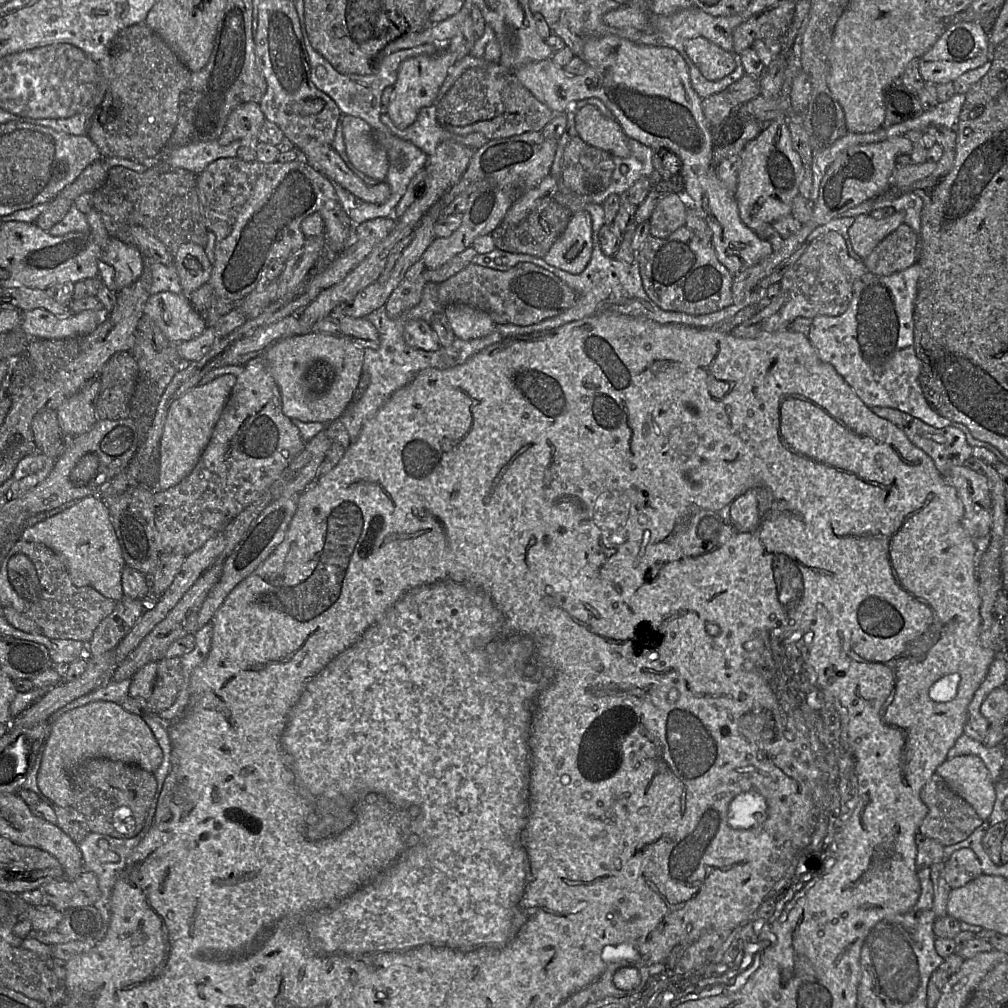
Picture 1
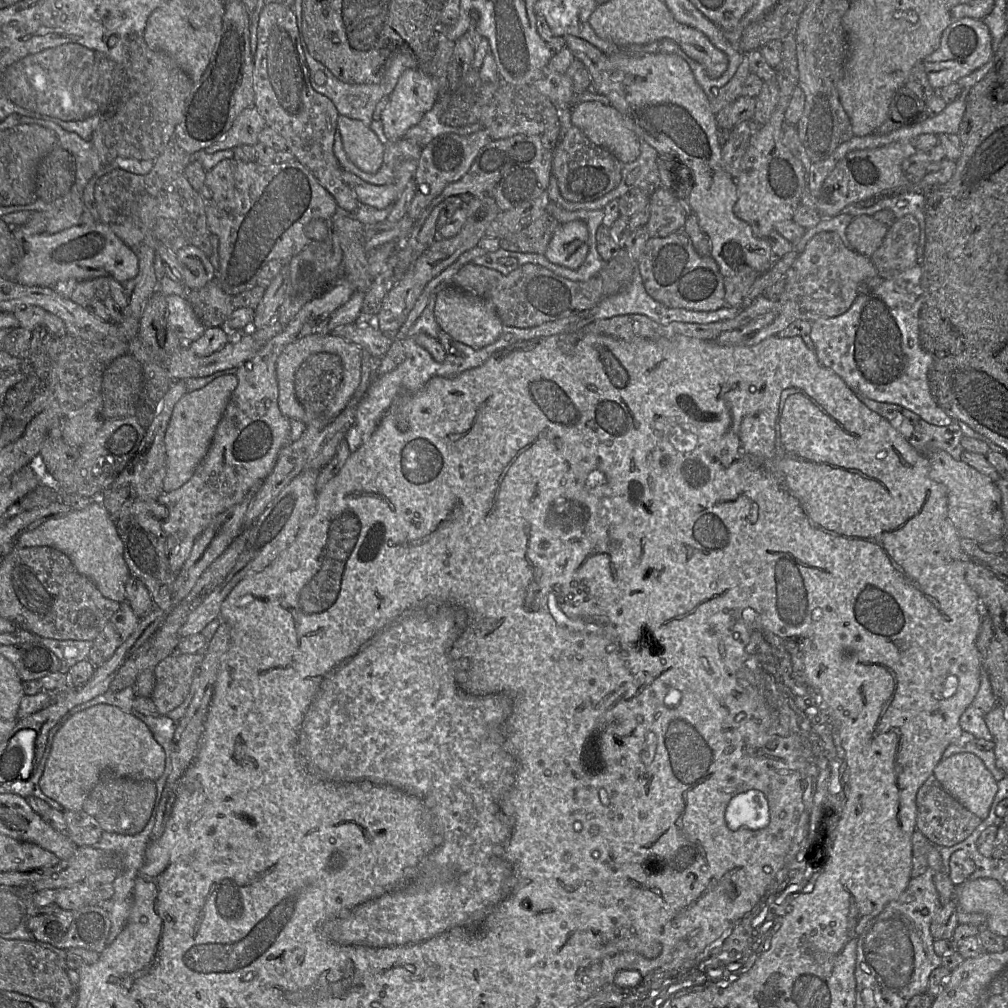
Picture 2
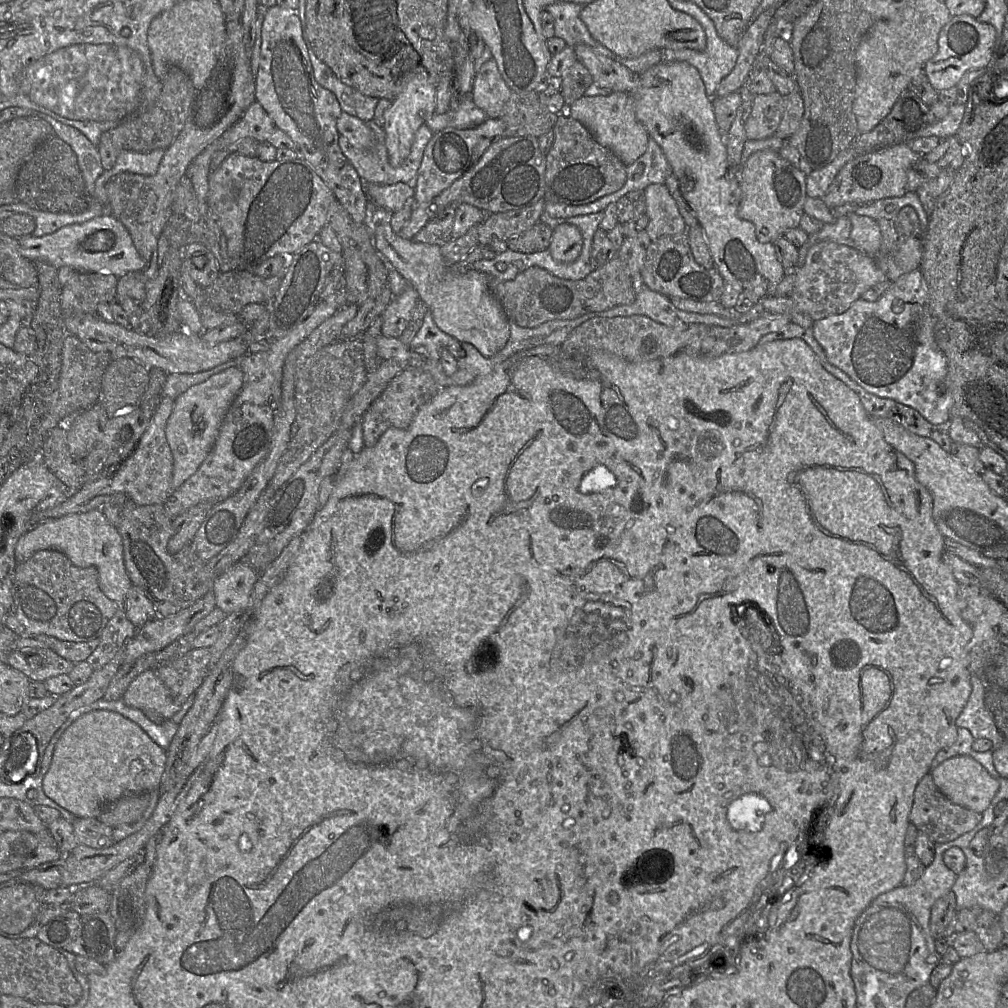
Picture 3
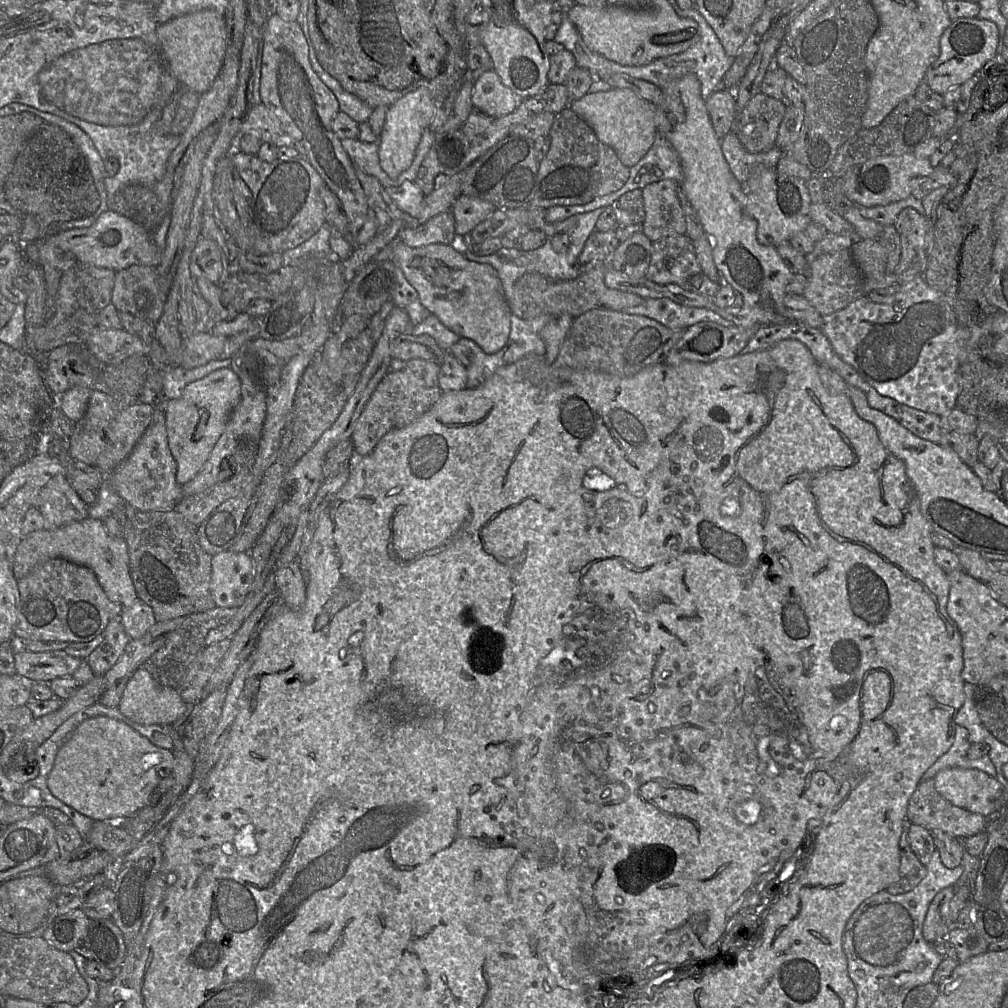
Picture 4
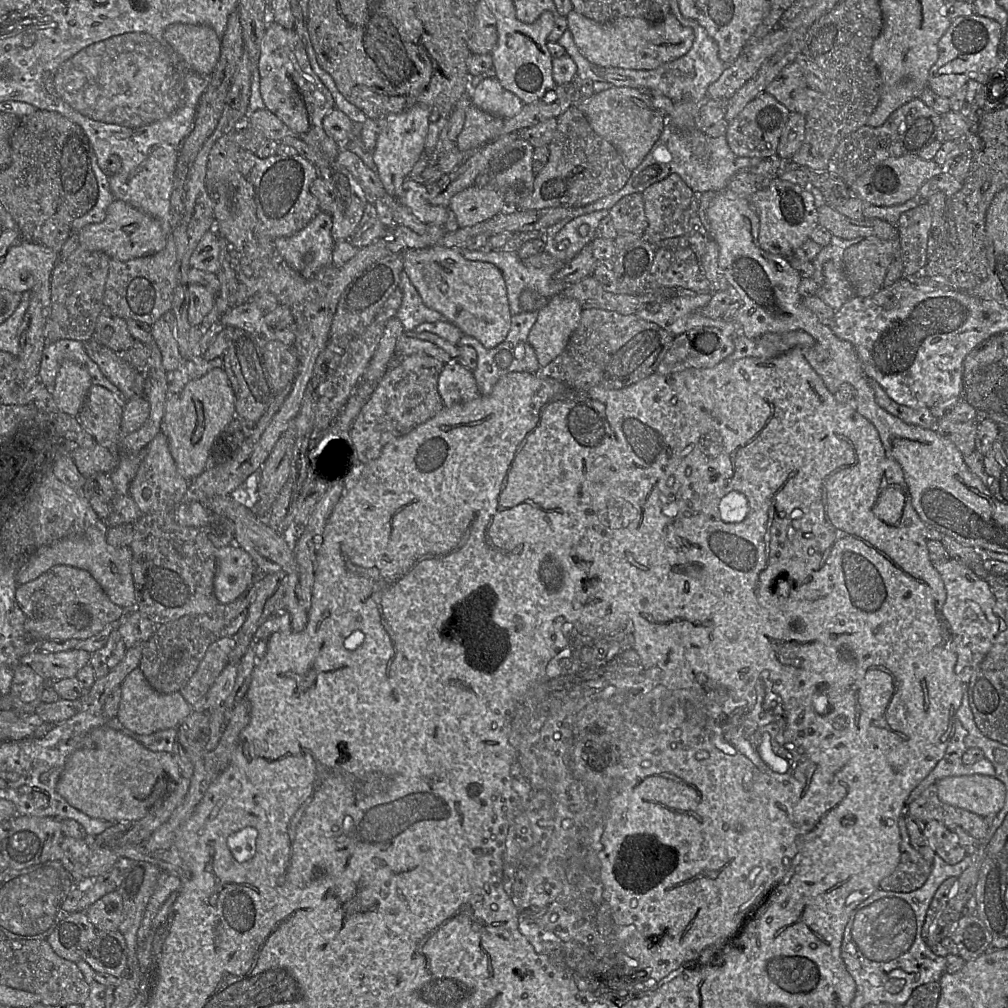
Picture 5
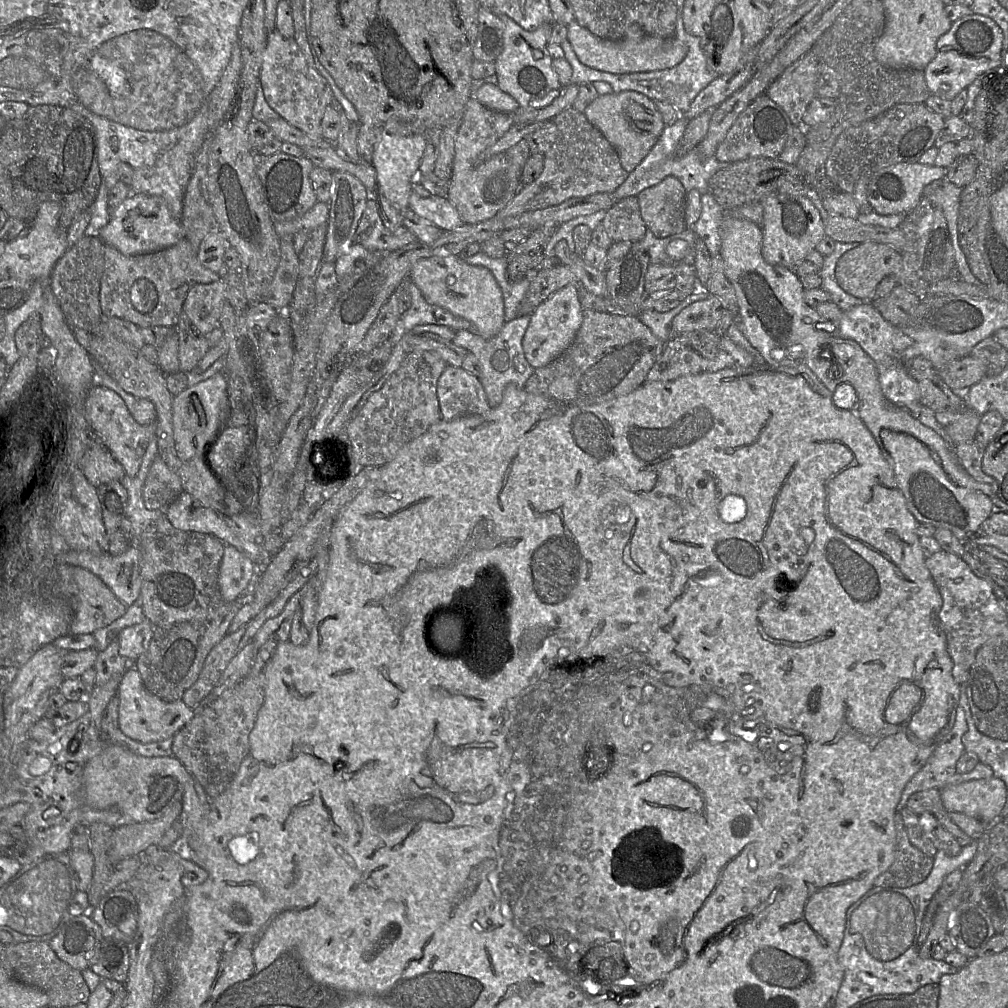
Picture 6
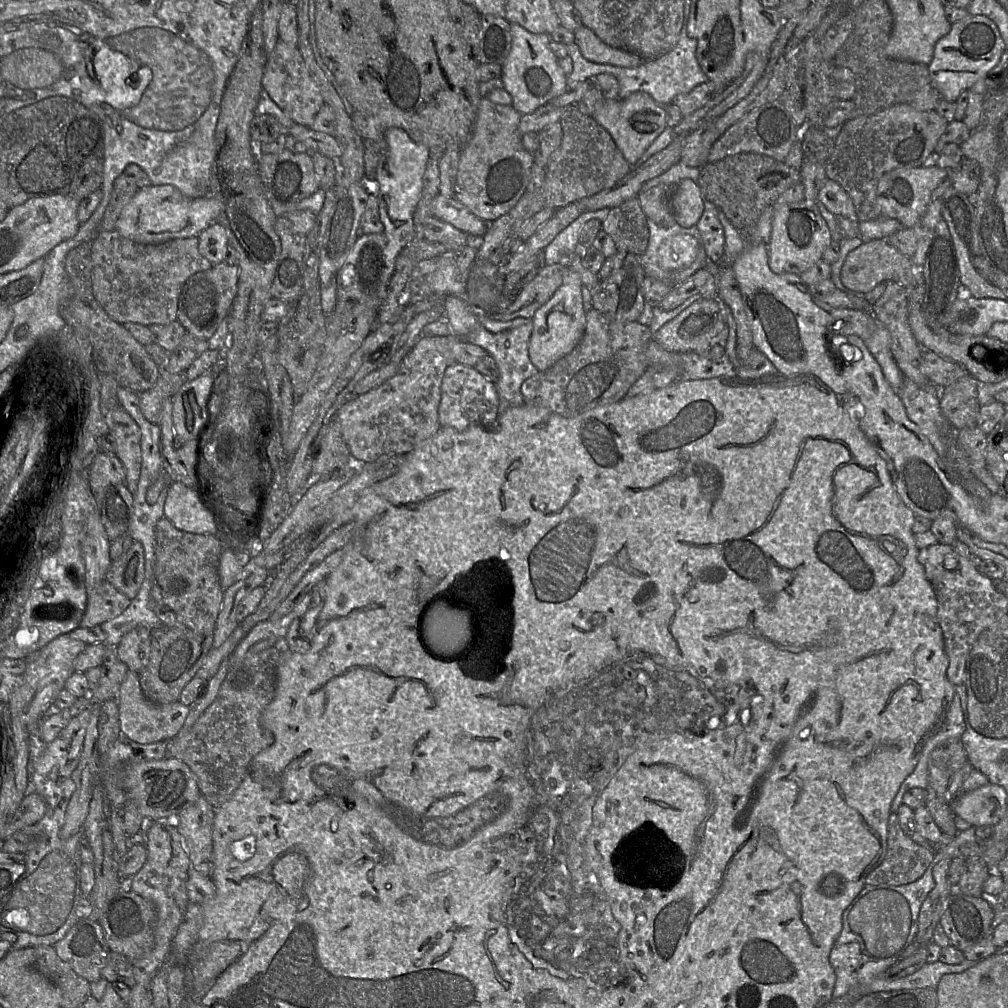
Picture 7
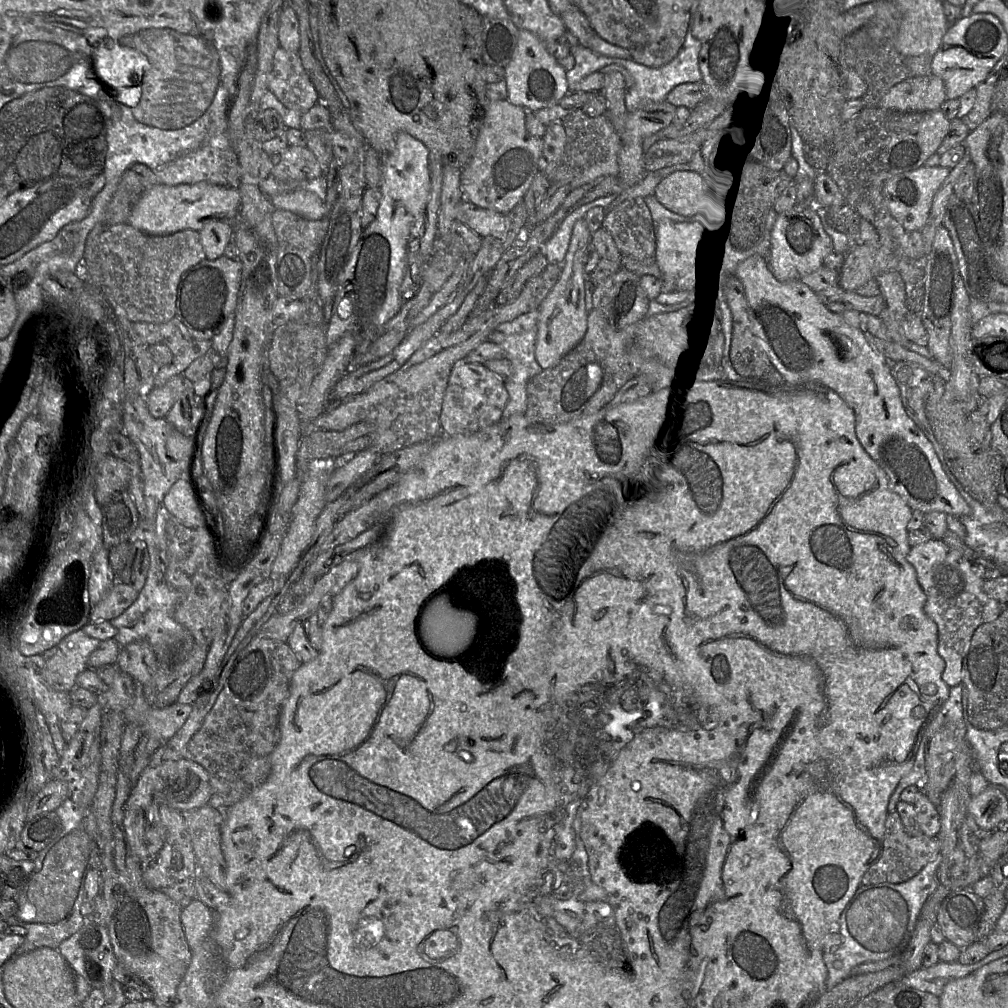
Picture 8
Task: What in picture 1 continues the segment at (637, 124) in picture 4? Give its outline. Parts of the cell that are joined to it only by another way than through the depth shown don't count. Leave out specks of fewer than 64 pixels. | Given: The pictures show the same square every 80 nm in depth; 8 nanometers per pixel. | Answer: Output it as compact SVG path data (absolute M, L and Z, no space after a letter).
M585 105L575 113L575 128L583 141L609 152L613 157L630 155L628 137L620 124L604 116L595 106Z

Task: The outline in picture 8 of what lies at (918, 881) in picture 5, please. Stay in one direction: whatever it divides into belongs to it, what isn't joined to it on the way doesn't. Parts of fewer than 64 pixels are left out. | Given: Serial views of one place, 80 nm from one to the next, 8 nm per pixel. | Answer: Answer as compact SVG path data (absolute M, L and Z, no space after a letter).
M897 811L888 813L881 854L878 860L865 872L861 884L871 885L884 882L899 884L906 882L918 874L926 864L933 861L939 852L937 837L928 837L924 834L910 836L906 833Z

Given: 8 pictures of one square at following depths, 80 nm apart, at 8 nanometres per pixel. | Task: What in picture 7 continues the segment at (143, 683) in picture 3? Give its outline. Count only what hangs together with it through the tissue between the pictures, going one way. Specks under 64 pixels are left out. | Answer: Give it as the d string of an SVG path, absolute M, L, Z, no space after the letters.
M128 670L117 697L121 735L139 744L170 741L178 736L190 712L190 707L179 701L158 704L147 699L140 686L139 673Z

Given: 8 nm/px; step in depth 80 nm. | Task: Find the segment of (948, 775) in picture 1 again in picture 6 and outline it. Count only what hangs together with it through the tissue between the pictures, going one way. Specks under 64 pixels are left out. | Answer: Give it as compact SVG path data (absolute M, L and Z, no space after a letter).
M993 776L948 785L940 790L940 797L947 812L958 812L981 822L993 822L1002 812L1006 793L1005 783Z

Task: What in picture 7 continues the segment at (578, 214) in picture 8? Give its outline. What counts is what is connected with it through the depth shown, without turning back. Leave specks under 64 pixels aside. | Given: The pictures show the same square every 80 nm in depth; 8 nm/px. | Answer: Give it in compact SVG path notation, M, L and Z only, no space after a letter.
M604 208L582 212L544 248L545 263L547 265L562 264L566 266L570 256L579 251L579 232L582 226L591 219L602 222L609 211L610 209Z

